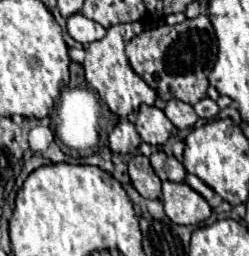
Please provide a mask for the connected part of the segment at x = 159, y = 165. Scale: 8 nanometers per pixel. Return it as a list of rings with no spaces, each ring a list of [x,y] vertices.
[[[154,150],[150,156],[154,172],[160,176],[160,180],[172,180],[172,182],[184,182],[186,168],[182,162],[178,162],[174,156],[164,154],[162,150]]]

